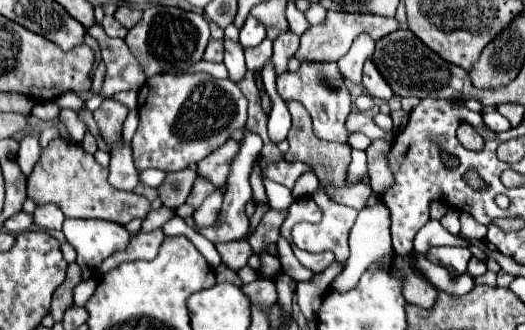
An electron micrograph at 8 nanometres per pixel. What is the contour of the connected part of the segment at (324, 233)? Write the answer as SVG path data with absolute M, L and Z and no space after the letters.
M316 189L310 197L322 207L324 217L318 224L296 224L292 229L294 244L309 252L332 251L336 261L346 261L348 233L356 221L356 209L330 201L320 189Z

